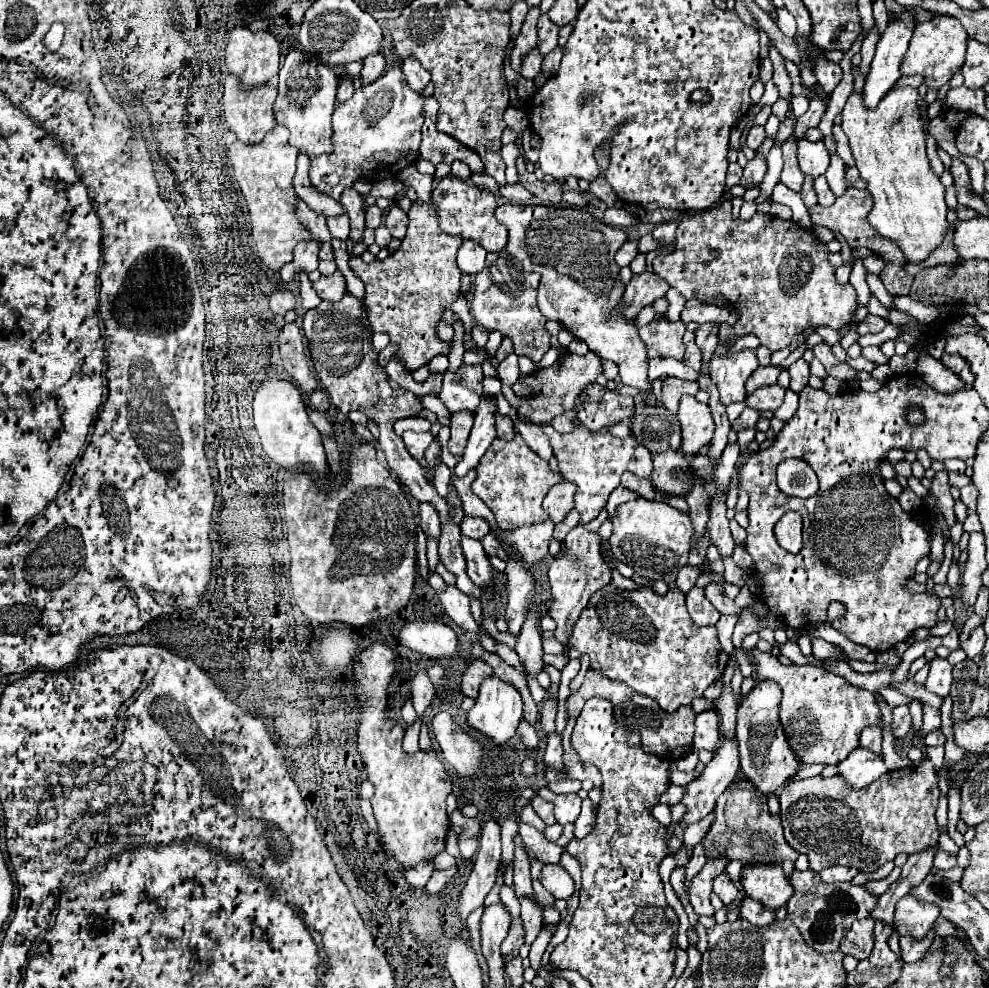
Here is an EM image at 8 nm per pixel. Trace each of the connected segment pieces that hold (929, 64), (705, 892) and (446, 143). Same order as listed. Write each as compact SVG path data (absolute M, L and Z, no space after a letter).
M936 16L930 22L924 22L914 28L910 48L904 56L900 72L904 76L920 74L928 88L940 88L952 80L952 76L962 68L966 56L966 40L968 34L958 18L952 16Z
M724 858L708 860L704 864L704 868L698 872L698 876L694 876L694 880L690 884L690 904L694 906L694 912L698 916L712 916L714 914L714 908L710 904L712 878L716 878L716 874L720 874L720 870L724 870L726 864L728 864L728 860L724 860Z
M432 96L424 98L424 126L422 126L422 144L420 144L420 156L424 160L430 160L432 164L446 162L452 164L454 160L462 160L470 166L472 172L484 174L484 164L476 150L464 146L454 136L444 134L436 128L438 118L438 102Z

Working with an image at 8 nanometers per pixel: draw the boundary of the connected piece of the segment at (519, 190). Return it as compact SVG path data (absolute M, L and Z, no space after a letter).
M506 184L504 188L500 188L500 194L512 204L530 204L534 198L522 184Z

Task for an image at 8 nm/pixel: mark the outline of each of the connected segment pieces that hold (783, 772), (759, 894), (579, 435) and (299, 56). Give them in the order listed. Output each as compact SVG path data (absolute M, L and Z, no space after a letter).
M770 680L758 682L750 694L746 694L738 704L738 720L736 720L736 740L740 748L740 768L754 782L754 786L768 794L776 794L780 786L800 768L796 766L796 758L792 758L792 750L788 750L788 742L784 738L784 730L778 720L780 706L780 686Z
M780 864L744 866L742 884L748 898L758 900L768 910L778 910L786 906L788 898L794 894L792 882L786 878Z
M540 422L536 426L550 438L560 474L566 480L576 482L578 486L574 494L574 504L576 510L580 512L580 522L584 524L594 520L600 514L600 510L606 506L608 496L620 484L620 476L626 470L642 478L648 478L652 472L652 454L636 438L616 438L608 432L592 434L590 430L584 430L584 426L576 426L570 434L558 434L548 422Z
M298 50L286 54L284 64L278 72L278 98L274 102L274 116L278 124L290 130L290 144L296 150L306 152L310 158L332 152L330 116L334 112L336 88L338 78L330 66L320 64L316 62L316 58Z

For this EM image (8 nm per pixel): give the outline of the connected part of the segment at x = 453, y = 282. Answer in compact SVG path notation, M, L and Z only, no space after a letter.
M412 204L408 212L408 234L402 246L386 260L374 260L366 264L360 256L350 258L350 268L366 284L364 306L372 332L384 332L392 344L398 344L398 358L406 370L418 370L426 366L436 354L448 354L450 344L436 336L436 322L442 312L452 306L460 292L460 270L456 266L456 252L462 238L444 234L436 222L432 204Z

